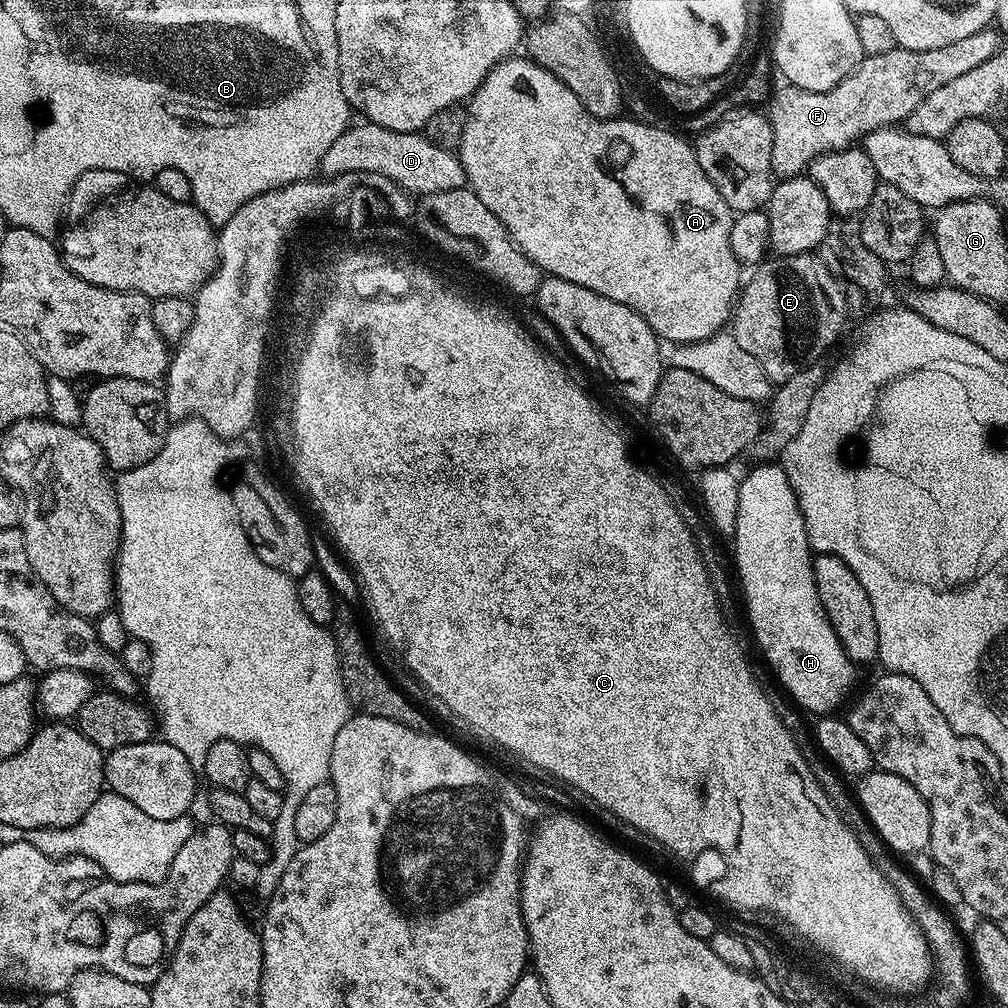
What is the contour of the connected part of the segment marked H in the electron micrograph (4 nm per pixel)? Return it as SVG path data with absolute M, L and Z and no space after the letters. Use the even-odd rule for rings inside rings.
M760 462L757 468L750 469L745 476L742 476L738 490L738 522L736 523L734 543L736 543L736 568L740 571L740 588L744 591L744 604L748 607L748 620L752 623L752 632L756 635L756 644L760 647L761 654L768 659L773 674L780 679L781 686L792 695L792 700L798 707L805 708L808 712L820 712L816 714L835 713L837 711L835 708L847 698L848 691L851 690L852 683L856 680L858 668L846 654L842 642L838 642L838 634L834 634L834 626L818 598L818 586L814 582L814 570L812 569L814 553L808 547L808 535L802 518L802 510L798 506L794 486L790 486L790 478L785 474L779 463Z

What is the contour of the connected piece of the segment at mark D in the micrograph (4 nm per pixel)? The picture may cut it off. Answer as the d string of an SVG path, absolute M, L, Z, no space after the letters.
M360 122L343 132L323 155L320 170L327 177L342 173L368 172L384 176L389 183L406 189L414 196L445 193L467 185L465 168L451 149L434 146L421 133L387 130L377 124Z

